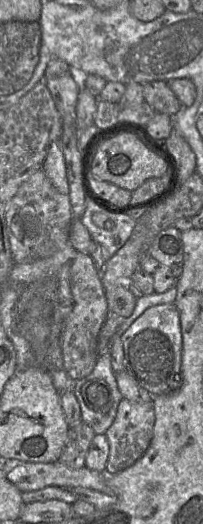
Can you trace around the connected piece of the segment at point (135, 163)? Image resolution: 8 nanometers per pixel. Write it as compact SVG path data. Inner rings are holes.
M122 133L100 145L93 159L91 172L94 178L98 177L132 192L145 181L167 172L167 169L167 160L152 151L141 138L131 133Z

